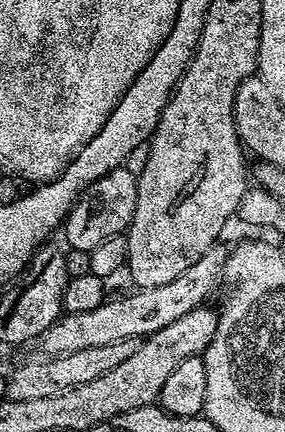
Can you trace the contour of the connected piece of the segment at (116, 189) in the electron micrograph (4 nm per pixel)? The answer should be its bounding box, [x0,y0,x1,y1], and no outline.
[64,167,137,253]

